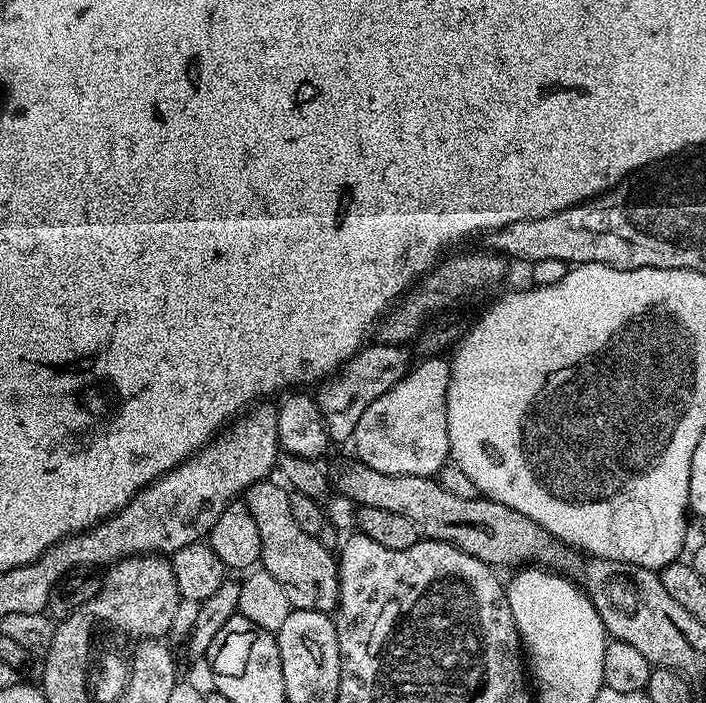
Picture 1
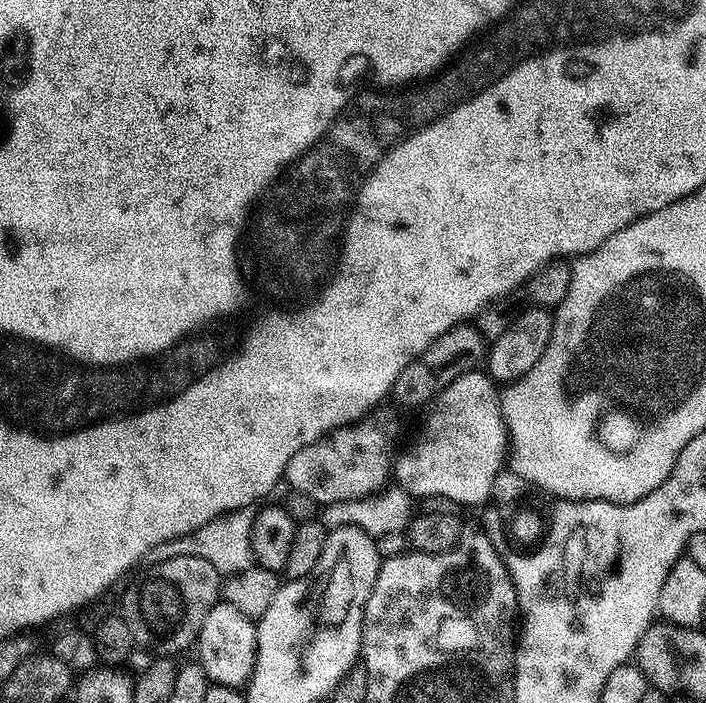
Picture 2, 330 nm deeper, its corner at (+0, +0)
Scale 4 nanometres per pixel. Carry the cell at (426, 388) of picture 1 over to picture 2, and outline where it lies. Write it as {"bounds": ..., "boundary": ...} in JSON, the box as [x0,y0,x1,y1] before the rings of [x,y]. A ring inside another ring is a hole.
{"bounds":[394,370,510,504],"boundary":[[[473,370],[456,378],[446,390],[440,392],[431,405],[432,417],[425,422],[420,441],[409,452],[399,453],[394,464],[395,483],[412,498],[441,496],[456,504],[489,503],[492,500],[494,480],[500,472],[505,471],[510,456],[508,423],[504,420],[500,398],[498,385],[487,371]]]}

